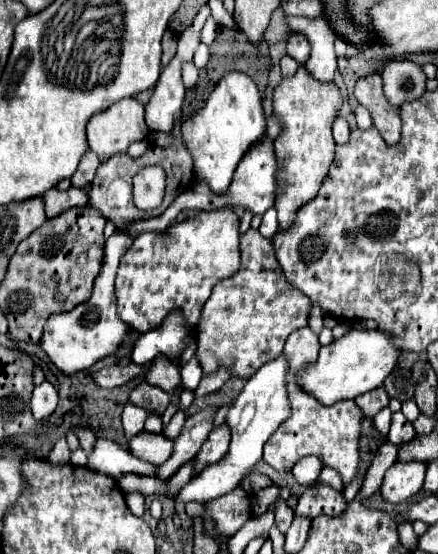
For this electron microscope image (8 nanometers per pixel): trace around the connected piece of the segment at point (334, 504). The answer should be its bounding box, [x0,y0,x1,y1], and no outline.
[295,481,347,517]

